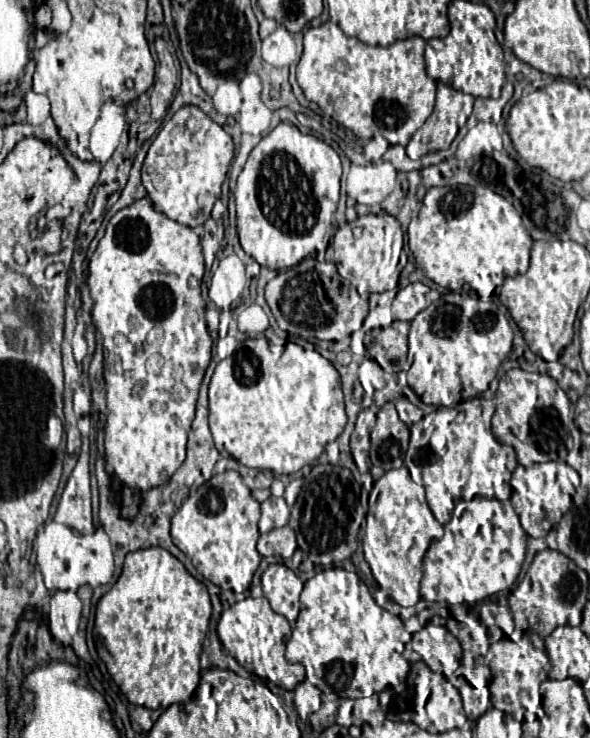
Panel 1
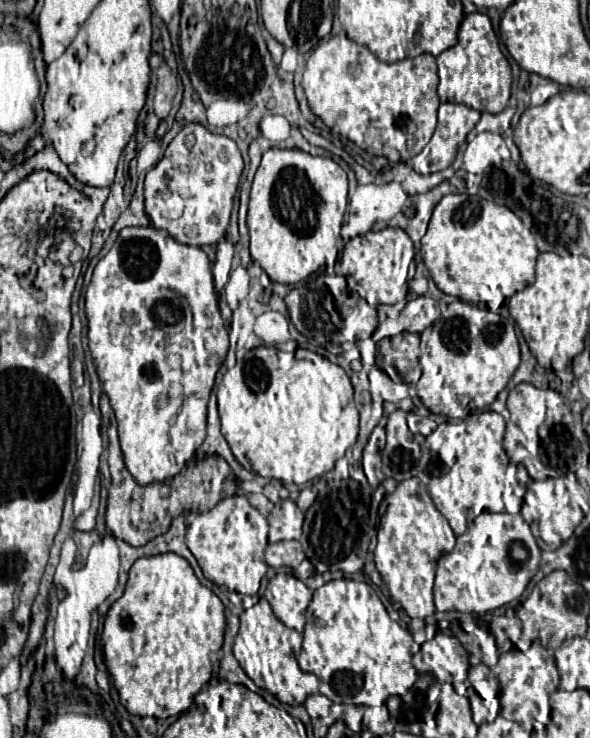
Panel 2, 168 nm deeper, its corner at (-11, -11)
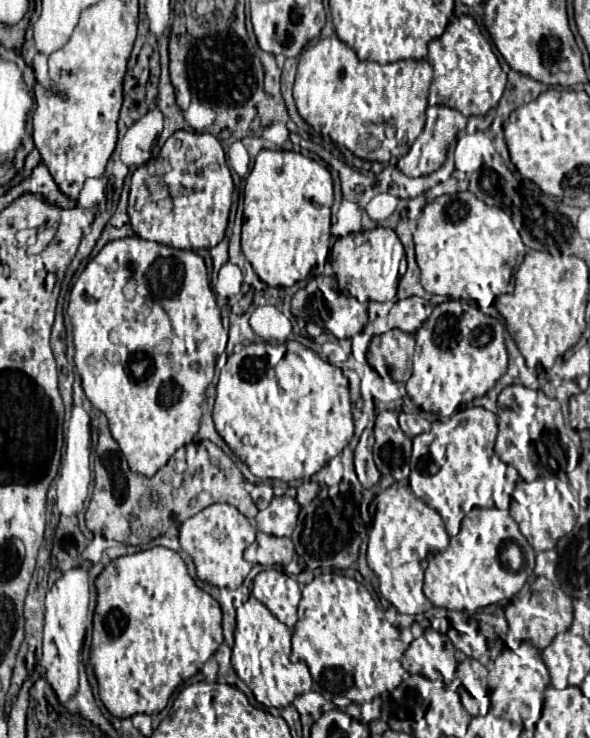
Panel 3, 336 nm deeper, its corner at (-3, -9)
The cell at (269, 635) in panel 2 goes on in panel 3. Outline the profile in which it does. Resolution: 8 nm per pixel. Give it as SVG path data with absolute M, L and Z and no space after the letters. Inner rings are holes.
M249 597L237 609L235 645L231 665L235 673L253 691L257 702L265 707L283 709L301 693L311 691L311 673L305 663L291 663L291 631L255 597Z

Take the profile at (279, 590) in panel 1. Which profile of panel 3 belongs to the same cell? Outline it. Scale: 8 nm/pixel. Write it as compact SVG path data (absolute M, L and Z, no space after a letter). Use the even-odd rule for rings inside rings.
M265 569L253 581L253 595L289 629L297 623L297 605L301 589L295 579L287 577L281 569Z

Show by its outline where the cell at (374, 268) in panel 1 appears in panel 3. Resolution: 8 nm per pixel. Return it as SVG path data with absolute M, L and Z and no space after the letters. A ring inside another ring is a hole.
M389 227L361 231L337 239L330 251L330 263L339 287L347 289L359 302L385 302L395 299L399 284L399 267L407 266L405 251L397 233Z

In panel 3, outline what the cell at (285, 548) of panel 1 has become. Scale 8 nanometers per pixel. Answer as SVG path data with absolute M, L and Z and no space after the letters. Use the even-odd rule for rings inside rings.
M257 533L257 543L255 539L255 542L244 551L244 558L254 565L285 567L295 555L291 539L285 539L285 537Z

